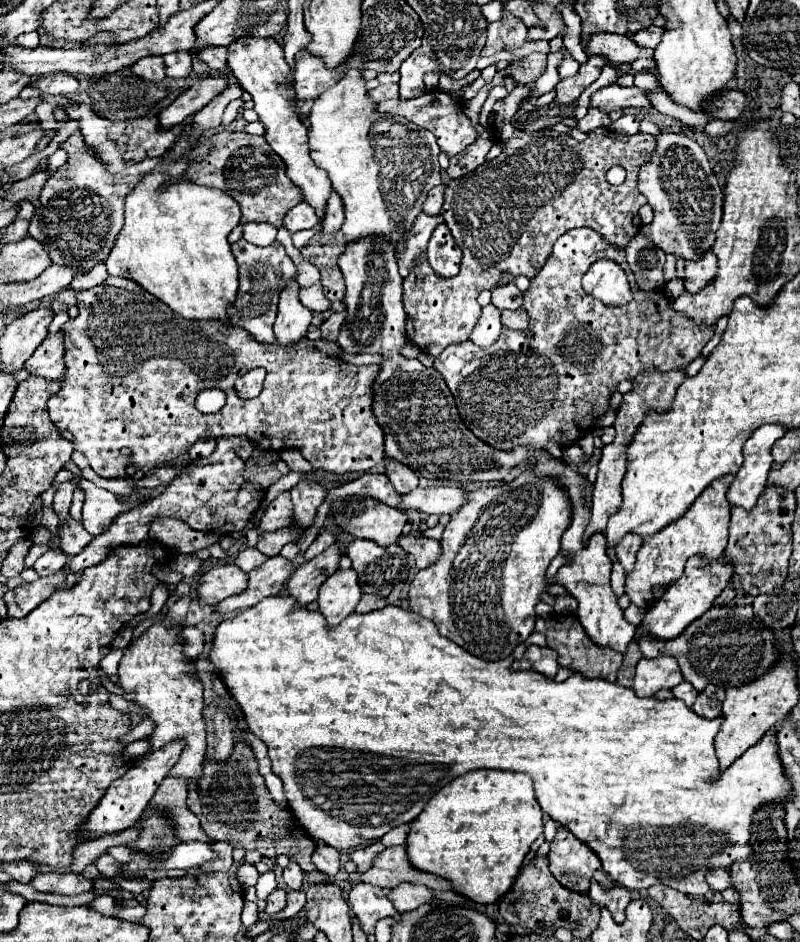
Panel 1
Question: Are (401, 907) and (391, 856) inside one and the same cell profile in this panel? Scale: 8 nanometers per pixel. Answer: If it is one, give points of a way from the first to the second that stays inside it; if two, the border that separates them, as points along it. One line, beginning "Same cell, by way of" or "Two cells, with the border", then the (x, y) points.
Two cells, with the border (386, 891), (397, 887), (400, 883), (408, 882), (429, 887), (434, 892)

